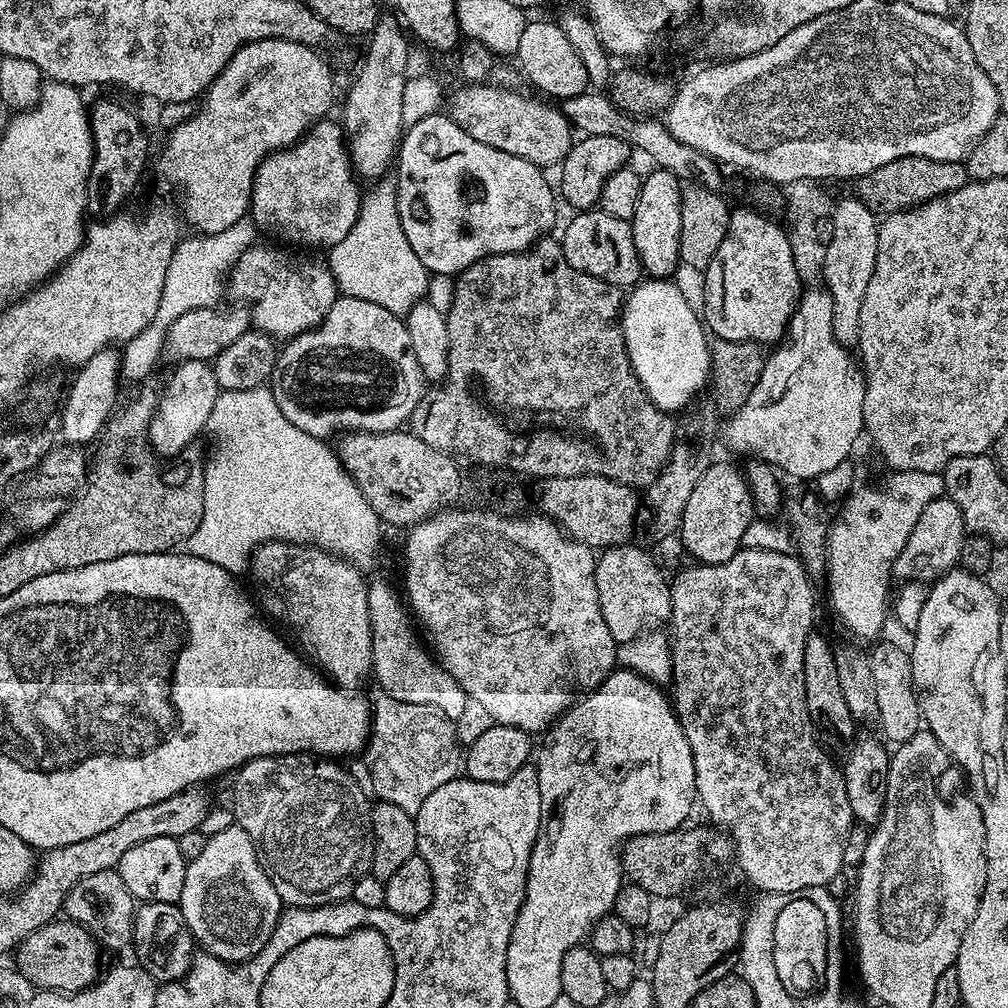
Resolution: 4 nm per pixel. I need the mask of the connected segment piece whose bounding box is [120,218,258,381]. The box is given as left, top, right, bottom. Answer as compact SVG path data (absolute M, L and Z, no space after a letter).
M245 218L234 222L230 230L222 230L213 236L188 235L177 244L170 258L170 266L166 266L166 282L162 282L162 298L158 301L154 322L150 322L142 334L123 345L120 374L125 381L144 380L159 366L164 356L166 334L170 326L182 318L182 314L190 314L190 310L199 308L215 308L221 303L220 294L222 296L225 293L226 277L245 250L257 243L258 229L251 219Z

